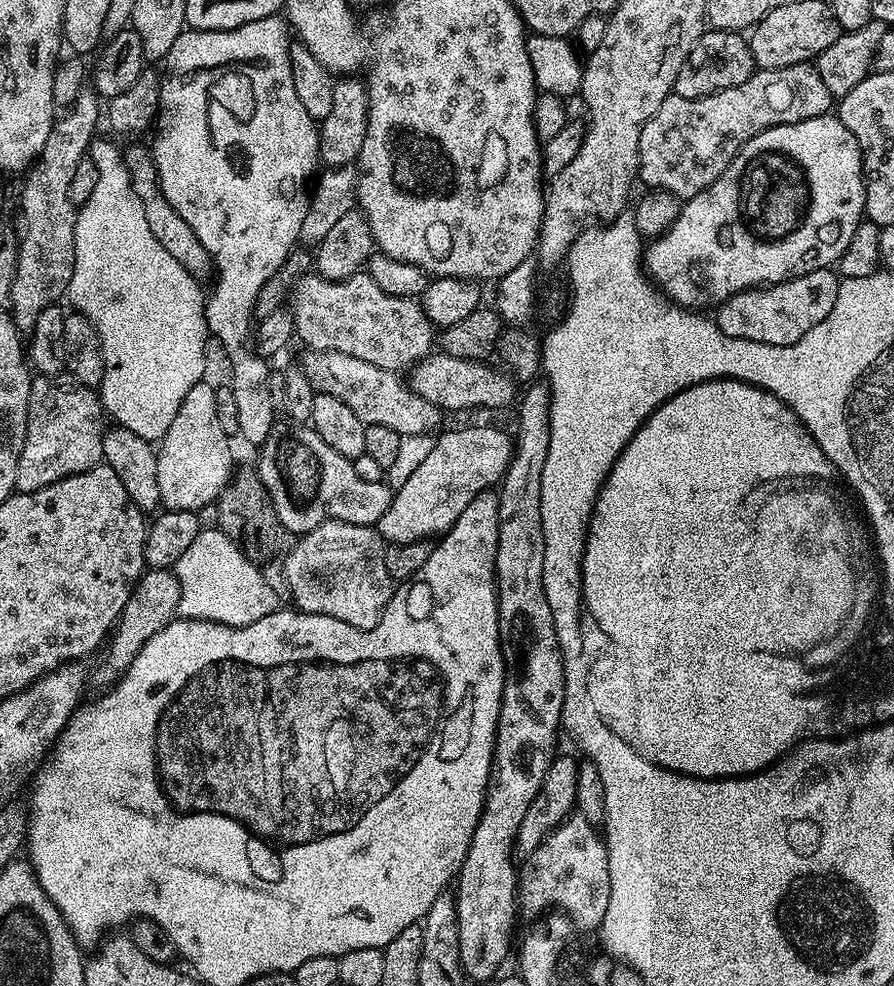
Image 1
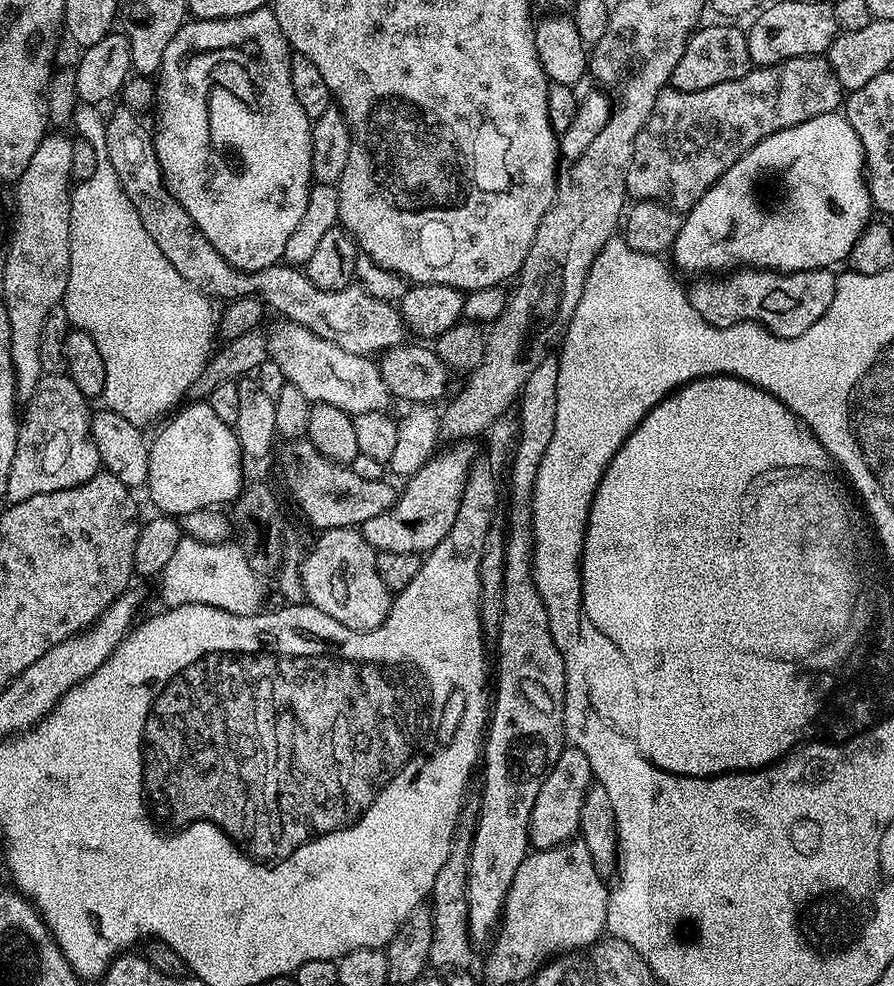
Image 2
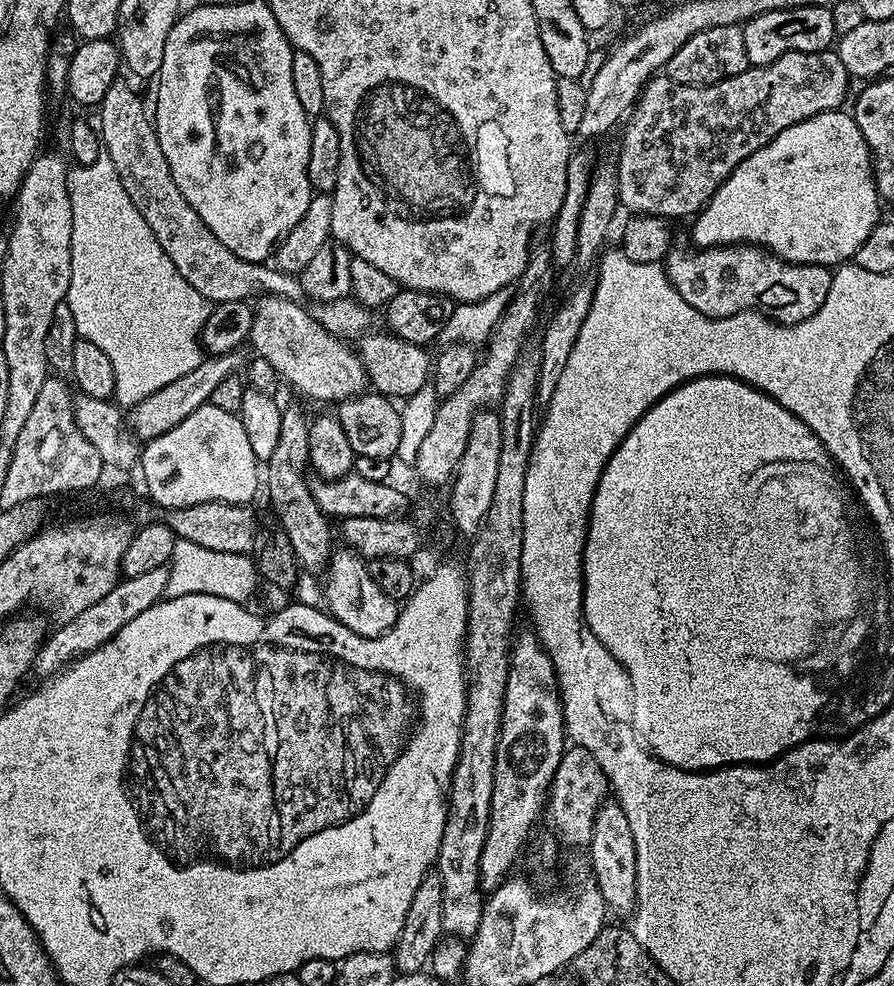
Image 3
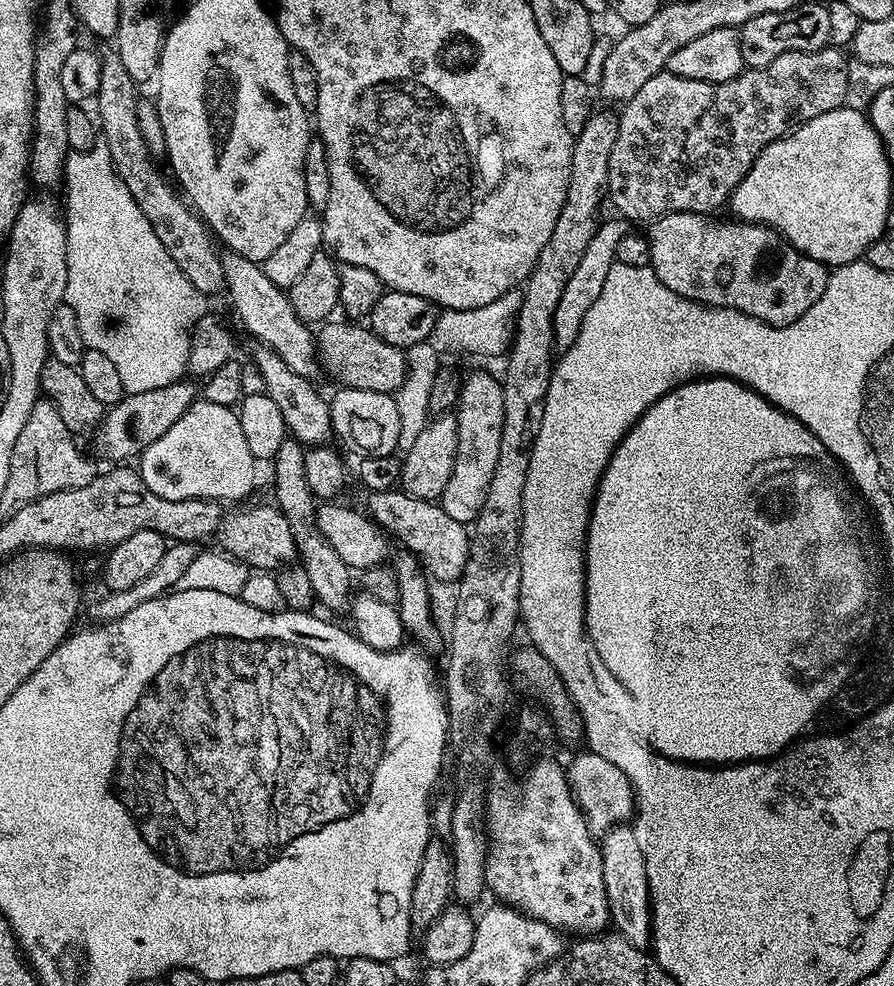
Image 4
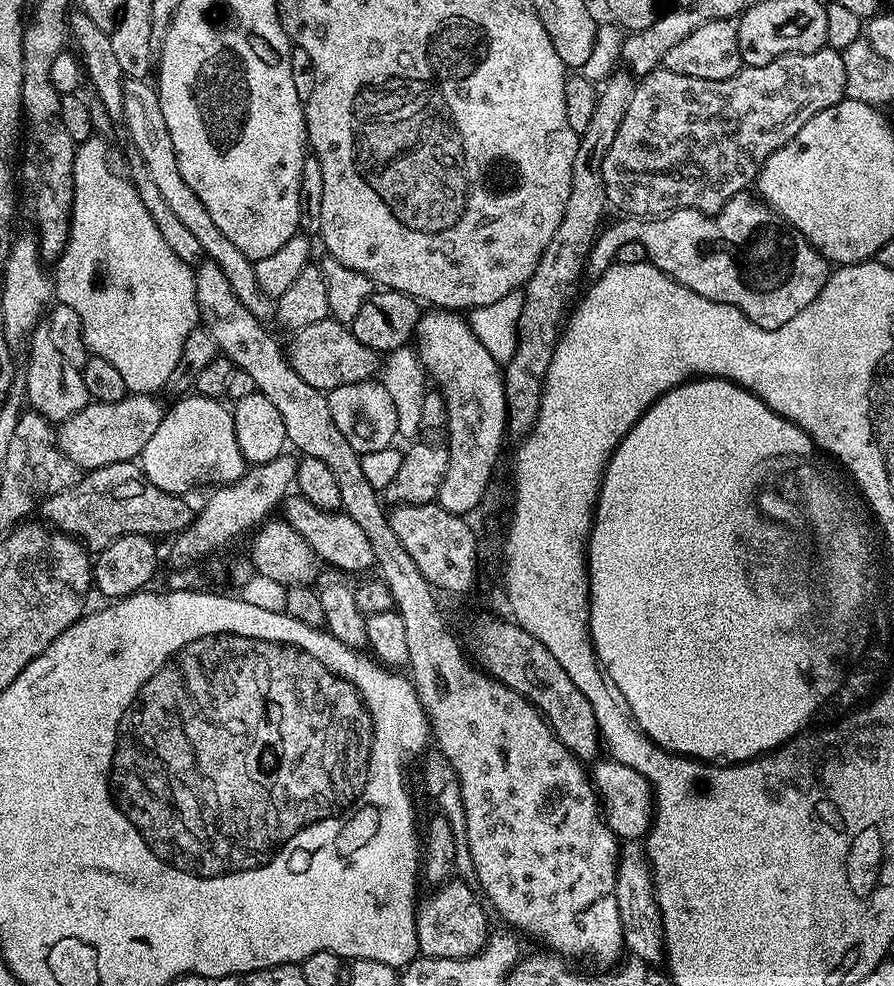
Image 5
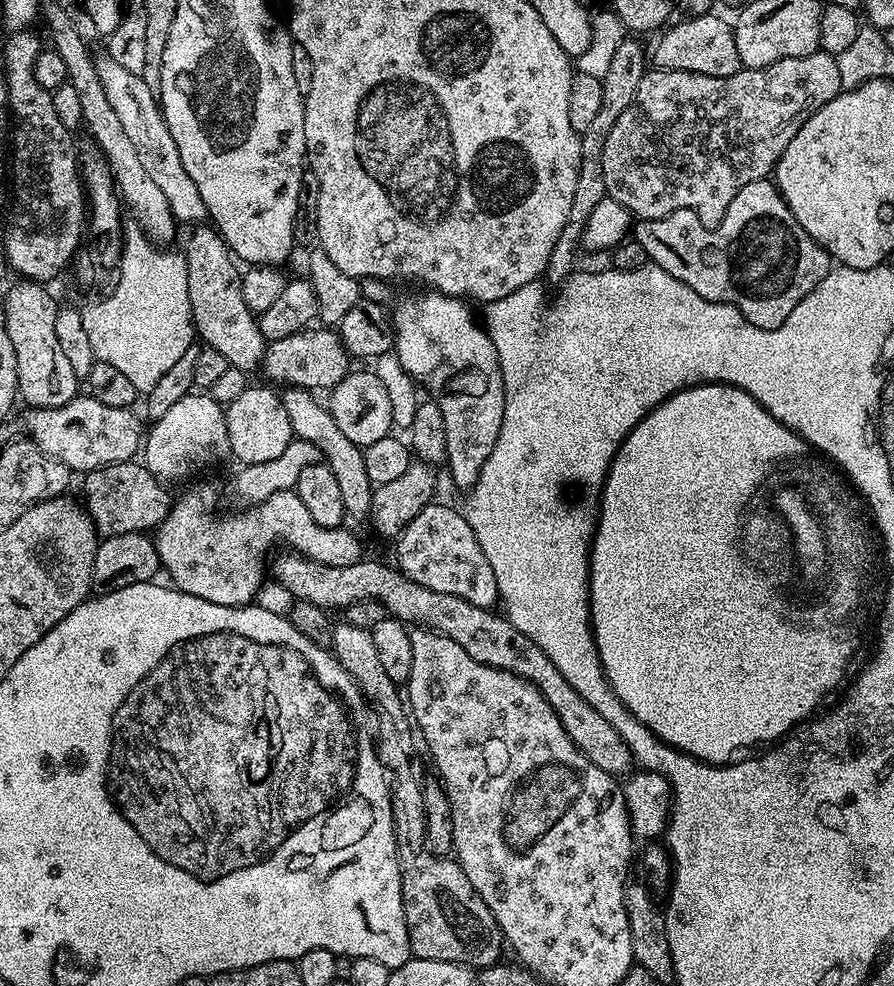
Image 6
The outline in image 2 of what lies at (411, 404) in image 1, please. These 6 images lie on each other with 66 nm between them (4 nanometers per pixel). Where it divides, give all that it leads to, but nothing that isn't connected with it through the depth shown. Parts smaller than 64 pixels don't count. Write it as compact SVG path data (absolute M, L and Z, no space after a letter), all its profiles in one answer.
M292 320L280 323L267 333L268 355L278 362L278 370L282 370L285 381L298 386L313 404L338 406L338 410L353 418L388 408L389 391L375 359L350 354L350 350L342 350L342 346L334 346L334 342L326 342L326 338L318 338L318 334Z

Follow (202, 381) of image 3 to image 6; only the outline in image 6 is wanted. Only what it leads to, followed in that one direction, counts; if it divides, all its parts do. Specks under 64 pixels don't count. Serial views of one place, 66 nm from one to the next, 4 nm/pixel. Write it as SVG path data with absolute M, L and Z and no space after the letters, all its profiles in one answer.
M77 394L66 406L28 408L24 428L27 439L33 440L50 458L62 462L76 474L87 474L95 468L131 461L141 451L146 436L143 424L132 408L106 406L91 394Z

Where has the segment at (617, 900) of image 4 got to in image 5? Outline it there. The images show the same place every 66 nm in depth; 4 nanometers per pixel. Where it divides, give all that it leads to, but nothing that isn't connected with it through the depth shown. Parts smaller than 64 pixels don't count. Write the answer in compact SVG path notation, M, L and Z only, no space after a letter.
M628 842L620 849L620 861L616 867L616 897L625 949L637 960L653 966L663 965L666 957L662 914L656 901L656 889L652 886L652 870L645 849L639 843Z

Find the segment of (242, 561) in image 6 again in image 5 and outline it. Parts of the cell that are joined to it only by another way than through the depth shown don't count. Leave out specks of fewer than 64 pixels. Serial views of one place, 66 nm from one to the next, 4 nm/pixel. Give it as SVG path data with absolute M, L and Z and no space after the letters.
M292 494L282 505L282 516L294 532L306 538L308 545L316 551L316 555L325 565L340 564L339 571L348 574L346 572L364 572L376 564L376 555L366 538L366 530L362 530L362 526L358 526L358 522L354 522L354 518L347 516L343 510L324 512L304 496Z

